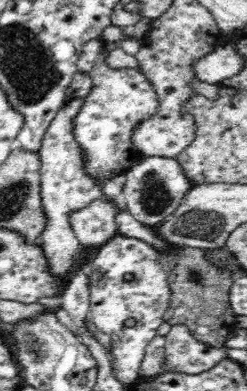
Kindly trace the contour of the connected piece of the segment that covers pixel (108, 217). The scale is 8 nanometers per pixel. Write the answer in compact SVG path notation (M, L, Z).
M105 197L96 198L85 208L74 210L70 214L70 225L81 246L97 250L103 243L118 235L115 216L123 207L119 203L107 201Z

